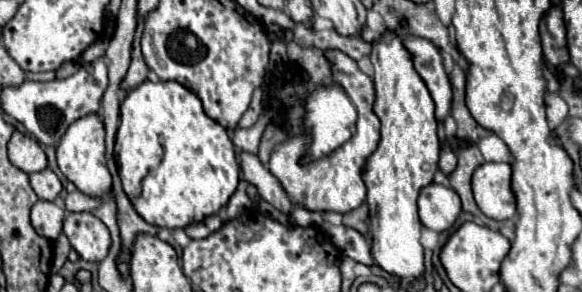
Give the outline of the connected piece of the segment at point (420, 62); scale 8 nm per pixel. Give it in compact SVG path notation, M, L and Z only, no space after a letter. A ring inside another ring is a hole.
M423 37L405 39L403 45L411 53L413 67L435 101L435 117L443 121L447 111L451 109L451 81L443 71L439 49Z

